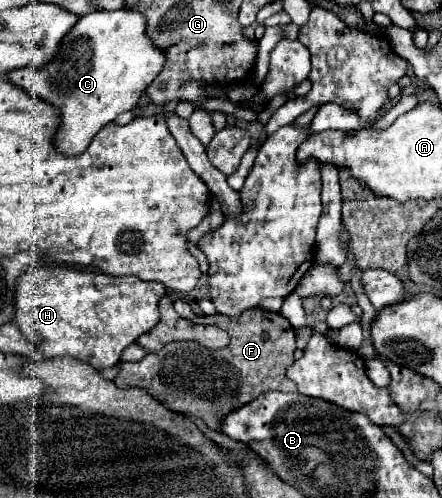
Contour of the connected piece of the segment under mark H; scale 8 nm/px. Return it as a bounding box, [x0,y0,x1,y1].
[16,265,166,369]

